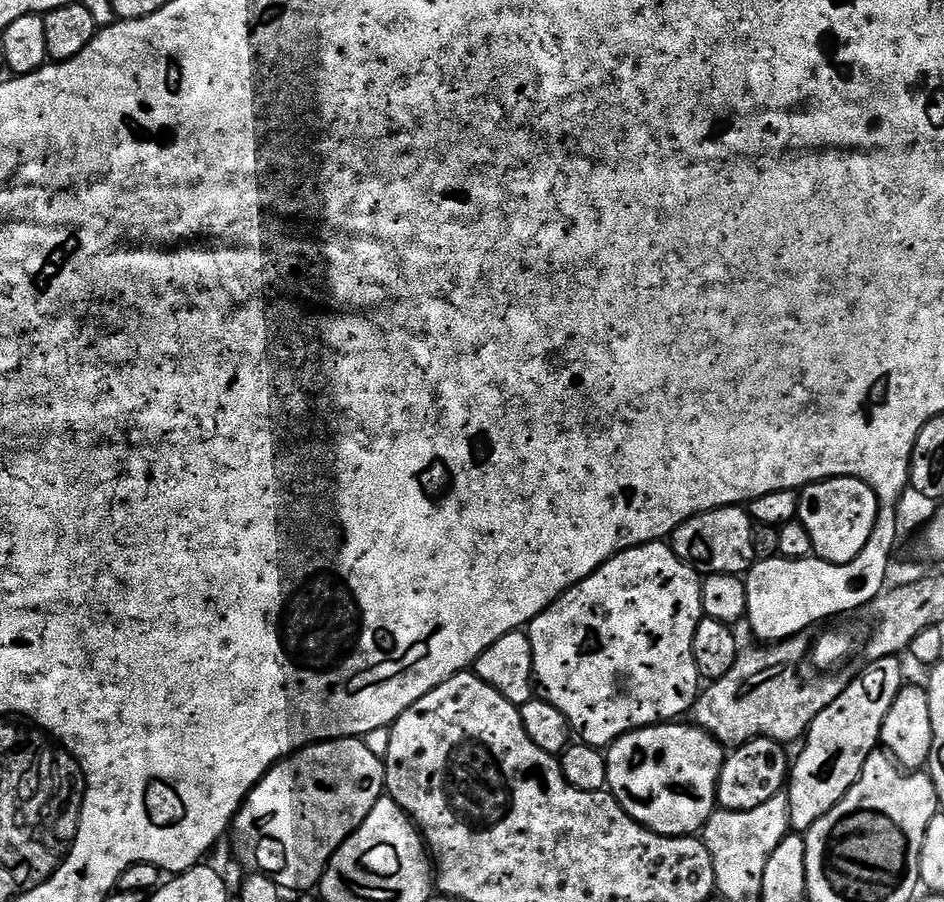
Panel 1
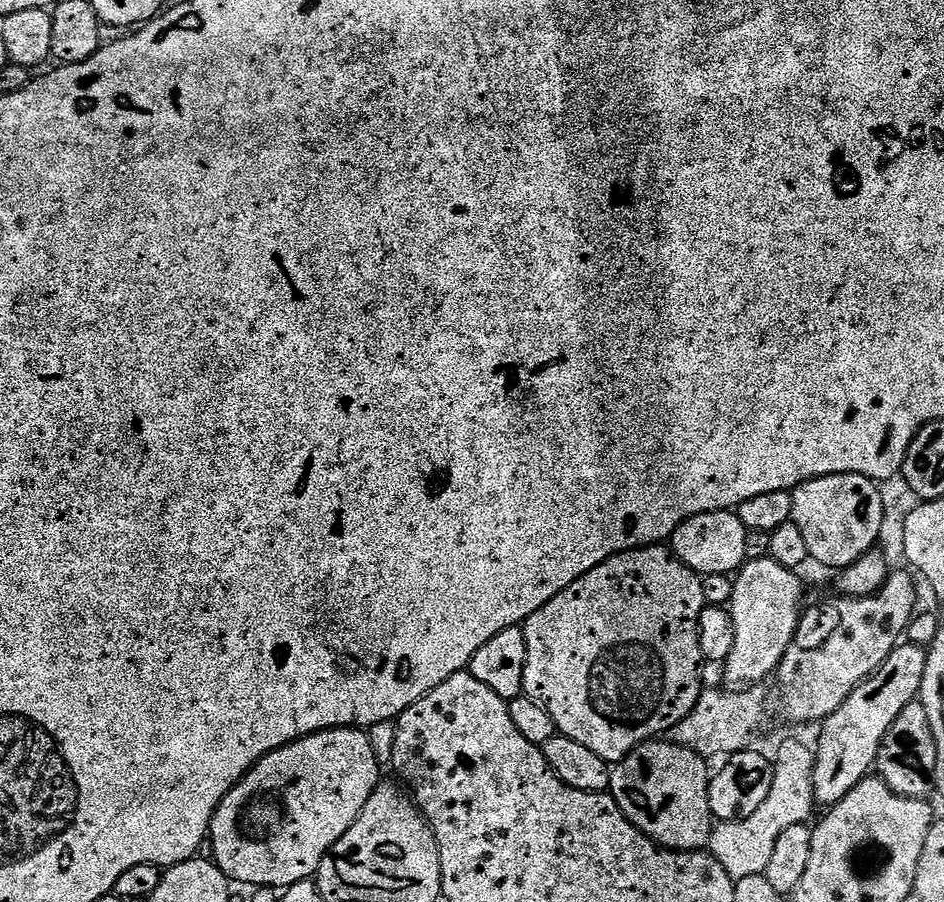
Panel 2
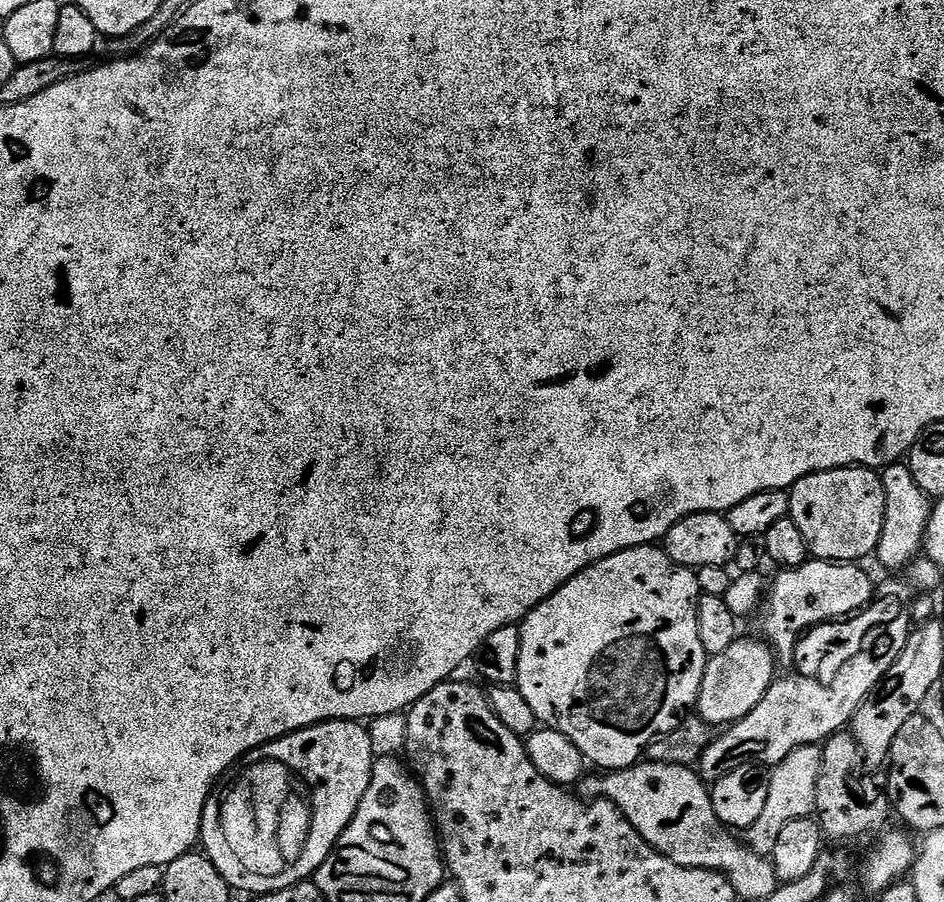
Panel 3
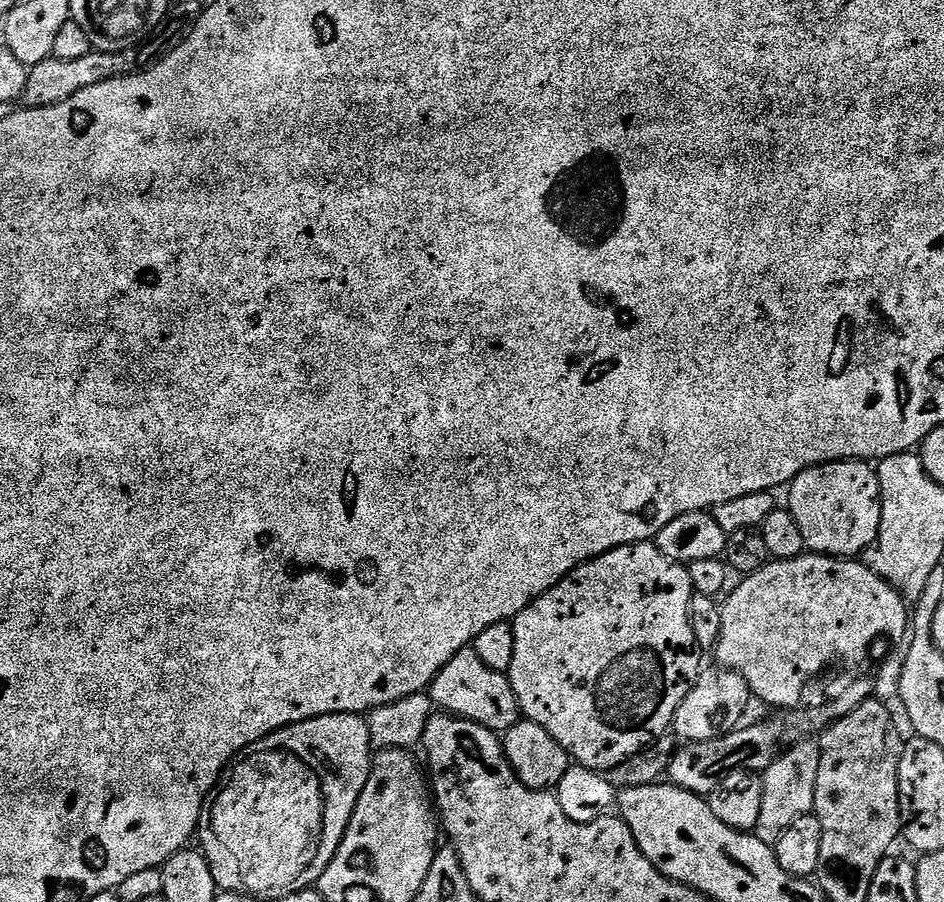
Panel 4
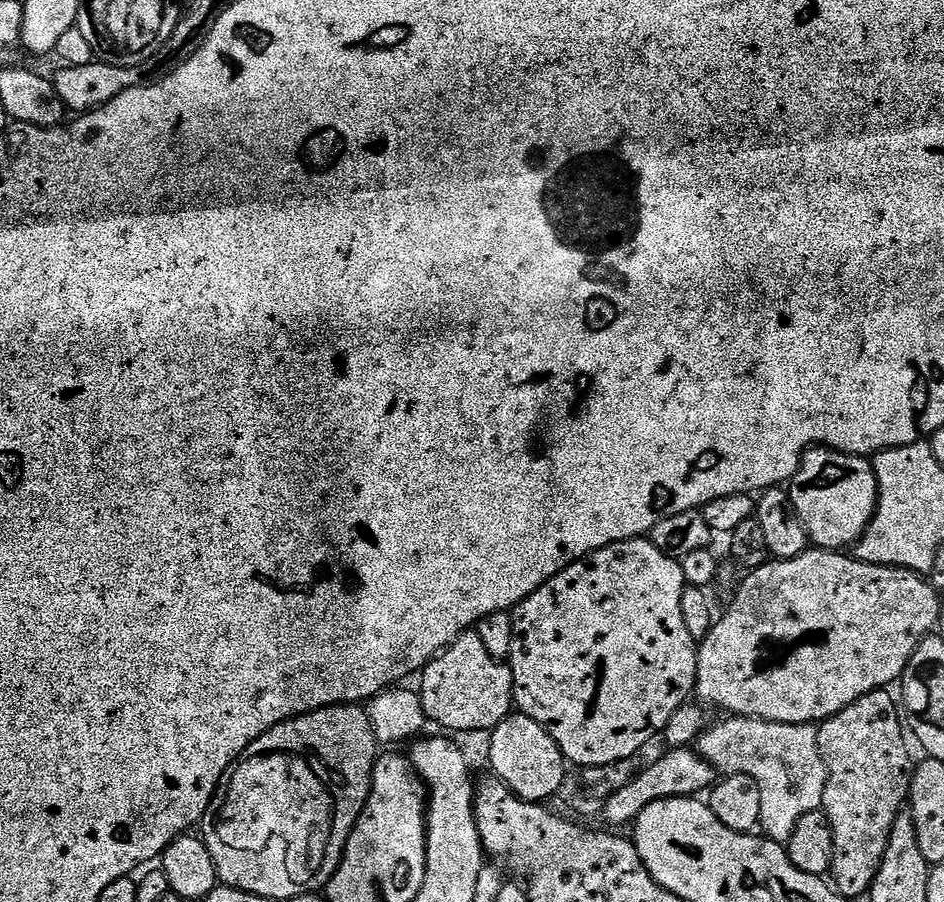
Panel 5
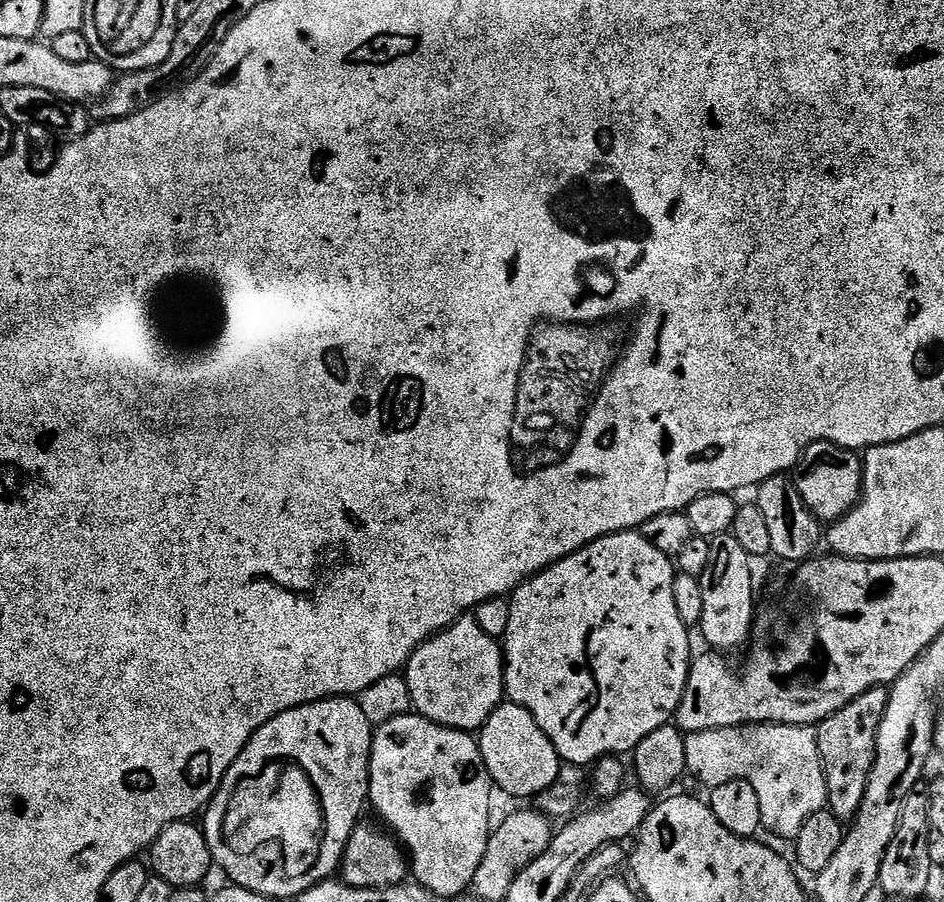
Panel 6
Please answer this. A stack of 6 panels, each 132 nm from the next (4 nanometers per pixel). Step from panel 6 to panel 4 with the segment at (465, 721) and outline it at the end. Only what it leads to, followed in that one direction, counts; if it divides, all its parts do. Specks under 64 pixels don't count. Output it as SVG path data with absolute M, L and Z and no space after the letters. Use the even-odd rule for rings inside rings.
M475 647L463 648L432 679L430 685L432 703L439 711L450 716L461 716L470 722L478 722L490 731L503 734L519 724L522 719L520 703L512 689L507 675L498 670L490 670L482 658L478 658Z

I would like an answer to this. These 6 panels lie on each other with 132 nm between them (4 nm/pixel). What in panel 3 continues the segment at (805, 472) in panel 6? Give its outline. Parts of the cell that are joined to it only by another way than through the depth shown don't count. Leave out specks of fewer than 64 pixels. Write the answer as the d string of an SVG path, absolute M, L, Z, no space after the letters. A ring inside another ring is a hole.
M853 466L815 472L792 485L788 498L790 519L798 530L802 530L802 538L806 538L809 553L815 559L860 562L863 556L871 557L875 553L882 534L882 522L886 518L886 494L880 478L879 471Z

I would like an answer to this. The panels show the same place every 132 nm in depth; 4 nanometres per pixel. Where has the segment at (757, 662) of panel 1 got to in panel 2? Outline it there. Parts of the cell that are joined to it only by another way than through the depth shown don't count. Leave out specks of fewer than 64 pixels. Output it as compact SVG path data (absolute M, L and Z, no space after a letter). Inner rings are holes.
M752 686L749 692L736 692L740 690L728 690L732 692L723 692L720 688L705 687L701 691L700 697L696 705L690 710L690 714L686 714L686 718L682 718L682 722L678 722L666 734L669 744L677 744L686 750L694 750L694 754L705 758L713 758L712 756L720 756L719 758L727 758L736 752L743 752L749 747L748 744L756 736L756 731L764 724L764 692L760 686Z

